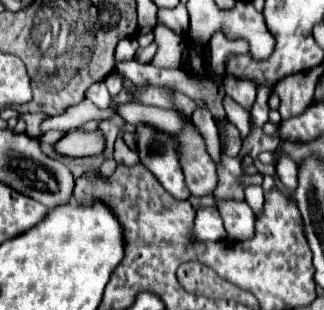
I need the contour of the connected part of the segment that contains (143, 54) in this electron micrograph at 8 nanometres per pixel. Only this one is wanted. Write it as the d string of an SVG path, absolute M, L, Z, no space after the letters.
M153 41L149 47L139 47L137 49L135 61L139 61L139 63L151 63L153 57L155 57L155 53L157 53L157 43Z

